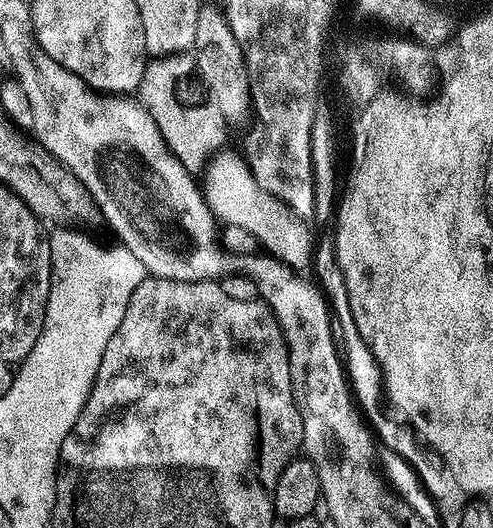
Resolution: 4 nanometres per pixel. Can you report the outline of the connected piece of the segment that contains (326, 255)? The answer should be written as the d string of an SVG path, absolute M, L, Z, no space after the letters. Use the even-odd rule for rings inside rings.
M332 241L325 242L316 247L312 269L317 270L316 281L323 291L328 305L331 307L332 317L335 319L336 329L339 331L339 346L343 351L343 362L347 367L347 381L351 387L351 393L359 407L360 413L367 419L368 425L375 431L376 437L386 446L393 447L397 453L410 459L412 457L412 440L395 436L396 419L386 413L386 403L383 401L383 379L381 369L374 364L373 354L369 345L363 340L359 328L355 328L355 316L351 312L351 300L347 292L345 277L341 266L337 262L335 246ZM382 398L382 402L381 402ZM377 429L377 430L376 430ZM381 438L382 439L381 439Z

